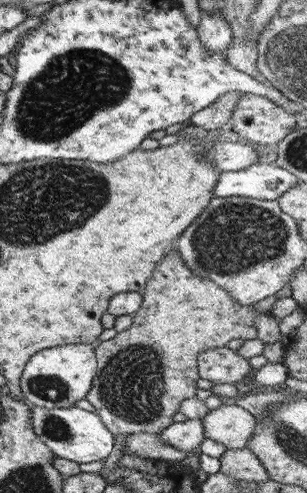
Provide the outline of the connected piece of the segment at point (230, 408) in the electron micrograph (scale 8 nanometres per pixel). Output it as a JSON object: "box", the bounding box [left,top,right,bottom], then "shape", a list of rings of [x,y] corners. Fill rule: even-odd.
{"box":[201,401,257,450],"shape":[[[226,401],[201,419],[205,438],[222,443],[227,450],[247,448],[257,427],[257,418],[247,409]]]}

